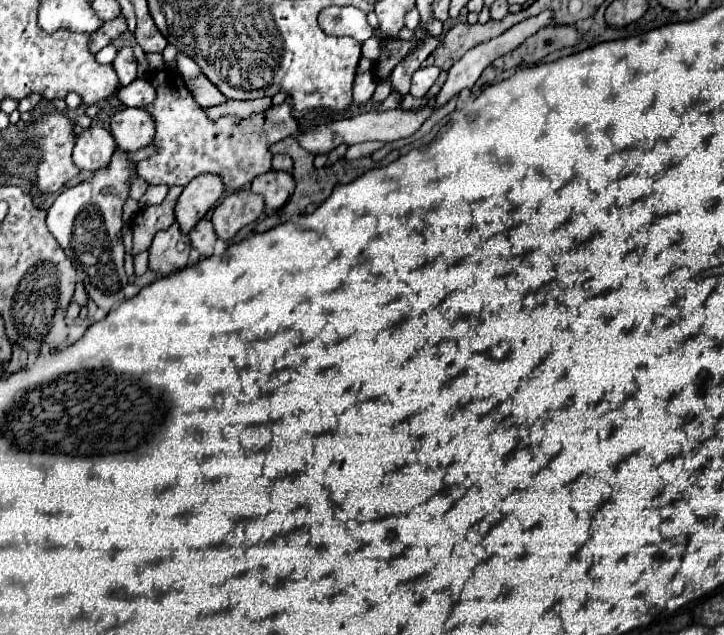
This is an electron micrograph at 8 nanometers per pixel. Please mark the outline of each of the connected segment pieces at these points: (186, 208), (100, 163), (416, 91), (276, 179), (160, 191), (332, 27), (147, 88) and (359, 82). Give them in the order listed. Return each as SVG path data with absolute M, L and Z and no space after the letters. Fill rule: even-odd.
M214 173L194 177L194 181L184 187L176 205L176 221L184 235L190 233L190 229L208 213L208 209L222 197L222 193L224 181L220 181L220 177Z
M86 129L78 135L72 161L78 169L100 169L106 167L114 153L114 139L106 129Z
M426 67L426 69L418 69L412 77L412 87L410 87L410 93L414 97L424 97L426 91L434 85L434 81L438 79L440 75L440 69L436 67Z
M268 171L252 181L252 193L260 193L264 197L266 209L278 211L286 205L290 195L294 193L294 179L286 171Z
M156 185L156 187L150 187L148 191L146 191L146 195L140 199L140 205L142 207L146 207L146 205L158 205L158 203L162 203L162 199L166 197L166 193L168 193L168 185Z
M330 6L320 13L320 27L330 35L350 35L364 43L372 37L372 27L366 23L366 13L352 6Z
M134 79L130 85L118 89L116 95L126 107L142 107L156 99L156 89L152 89L152 83L146 79ZM136 101L144 101L144 103L136 103Z
M372 69L364 71L364 73L358 73L356 75L356 81L354 81L354 103L356 105L364 105L372 99L372 93L376 89L376 77L372 73Z

